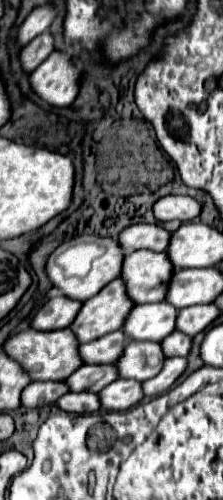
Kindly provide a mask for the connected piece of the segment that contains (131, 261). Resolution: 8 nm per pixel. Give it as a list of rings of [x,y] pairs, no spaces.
[[[136,250],[124,256],[120,278],[124,280],[126,294],[132,302],[162,302],[170,270],[174,270],[174,266],[170,266],[166,252]]]

